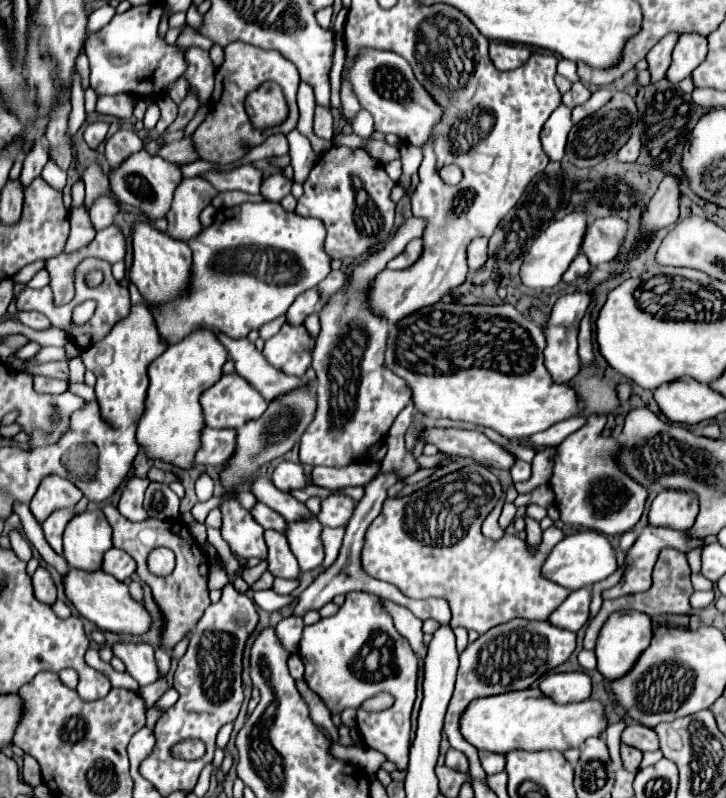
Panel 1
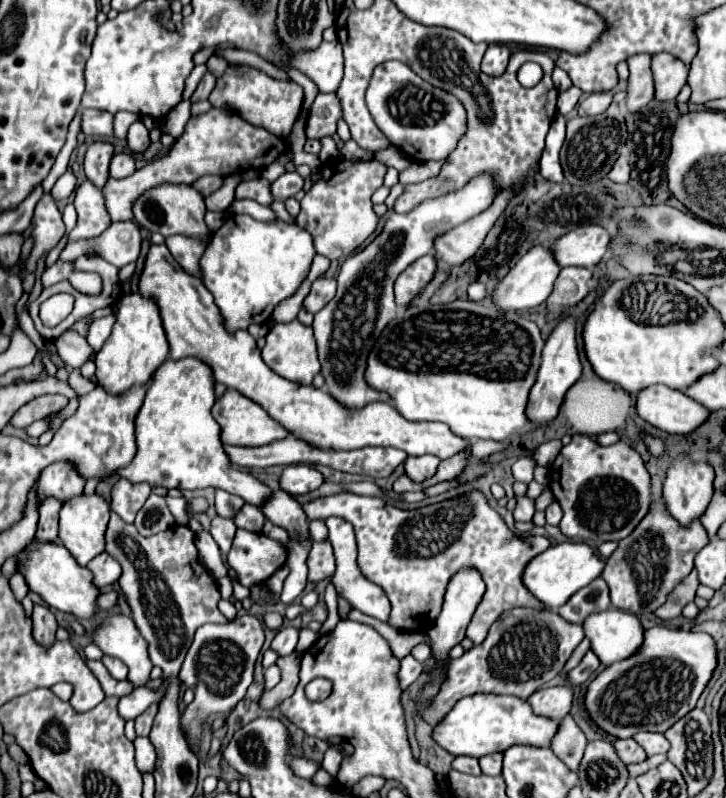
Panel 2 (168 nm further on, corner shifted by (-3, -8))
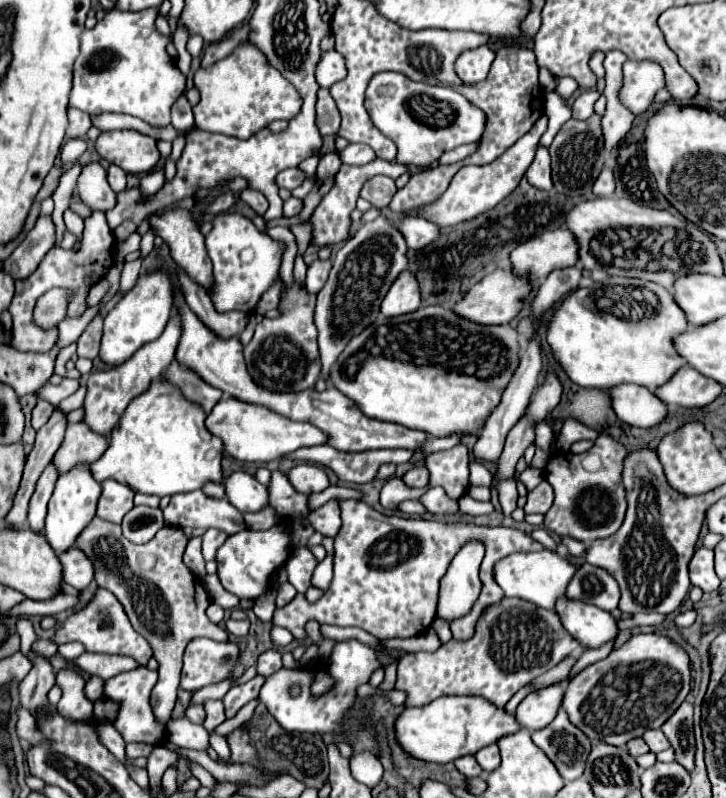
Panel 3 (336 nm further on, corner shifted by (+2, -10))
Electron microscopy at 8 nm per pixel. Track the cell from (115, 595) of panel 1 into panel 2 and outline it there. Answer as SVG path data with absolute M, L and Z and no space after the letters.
M30 542L26 550L20 552L20 562L18 570L22 572L28 588L42 596L42 600L62 612L74 614L76 618L90 618L98 608L96 608L96 598L98 598L98 588L92 584L92 574L86 572L86 568L78 566L76 560L66 552L66 548L58 542Z

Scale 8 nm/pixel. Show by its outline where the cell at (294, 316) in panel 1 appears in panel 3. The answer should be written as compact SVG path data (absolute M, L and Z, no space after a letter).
M315 260L307 270L307 282L305 288L309 294L319 294L319 290L325 286L331 272L331 260Z

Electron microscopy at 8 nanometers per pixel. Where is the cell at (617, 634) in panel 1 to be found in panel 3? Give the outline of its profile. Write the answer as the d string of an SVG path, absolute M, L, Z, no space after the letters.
M563 598L555 608L567 632L585 648L601 648L619 636L615 616L597 606L589 606L587 602L569 602Z

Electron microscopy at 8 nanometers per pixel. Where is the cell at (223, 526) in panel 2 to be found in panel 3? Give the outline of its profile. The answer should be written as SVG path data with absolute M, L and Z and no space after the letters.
M209 528L209 530L203 534L203 556L205 556L207 562L215 560L215 554L217 554L217 550L223 546L225 540L227 540L227 534L221 532L221 530Z

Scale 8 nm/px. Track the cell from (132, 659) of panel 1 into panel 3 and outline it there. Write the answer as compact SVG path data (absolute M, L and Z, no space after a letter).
M103 588L97 590L97 596L93 598L93 602L87 608L75 612L73 616L69 616L61 624L61 628L57 630L53 640L57 644L81 642L87 648L87 652L105 652L105 654L131 656L135 662L139 662L139 666L147 666L147 662L151 658L151 646L147 644L147 640L141 638L141 634L137 634L133 630L123 606L119 604L119 600L109 590L103 590Z

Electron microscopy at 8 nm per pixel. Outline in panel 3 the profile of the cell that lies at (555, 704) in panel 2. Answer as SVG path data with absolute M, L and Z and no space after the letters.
M547 686L543 690L529 694L517 706L517 712L515 712L517 722L521 722L521 726L527 730L545 728L557 716L563 694L565 690L561 686Z

